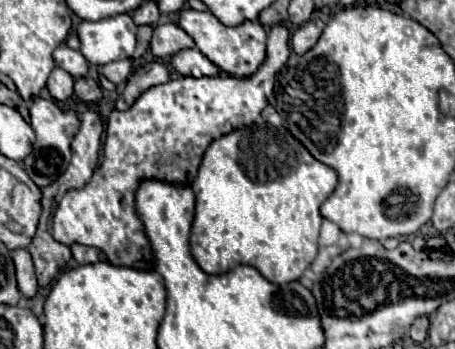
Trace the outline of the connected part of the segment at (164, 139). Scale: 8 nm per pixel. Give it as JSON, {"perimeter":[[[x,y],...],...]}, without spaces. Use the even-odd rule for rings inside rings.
{"perimeter":[[[282,25],[272,27],[272,31],[268,33],[268,43],[266,43],[266,61],[250,77],[232,77],[232,75],[200,77],[200,79],[180,77],[180,79],[172,79],[168,83],[150,87],[126,111],[112,109],[108,115],[108,123],[106,123],[104,161],[94,171],[90,183],[84,189],[68,191],[64,195],[64,199],[60,201],[60,205],[54,213],[54,225],[52,225],[54,239],[64,245],[82,243],[88,247],[96,247],[96,249],[104,251],[104,255],[108,257],[108,261],[112,265],[132,267],[132,269],[140,269],[140,271],[152,271],[156,267],[156,257],[154,257],[150,241],[144,233],[144,225],[142,225],[140,215],[136,211],[136,199],[134,199],[140,183],[144,179],[158,179],[158,181],[174,183],[174,185],[192,185],[206,147],[214,139],[218,139],[238,127],[252,125],[260,117],[262,109],[268,105],[266,96],[273,92],[276,71],[287,62],[290,55],[289,38],[290,33],[286,27],[282,27]]]}

